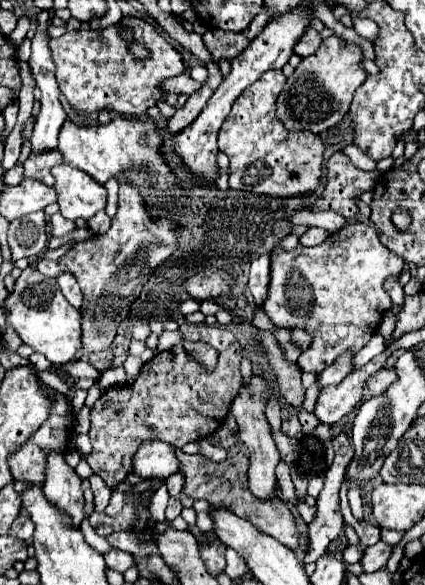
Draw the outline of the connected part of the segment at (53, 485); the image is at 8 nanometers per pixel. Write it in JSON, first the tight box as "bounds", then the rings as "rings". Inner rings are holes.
{"bounds":[44,451,84,525],"rings":[[[50,451],[46,461],[46,479],[44,479],[44,495],[56,505],[62,507],[72,519],[74,525],[80,525],[84,519],[84,495],[82,495],[82,479],[78,473],[66,463],[62,451]]]}

